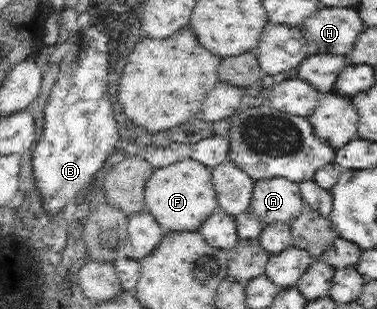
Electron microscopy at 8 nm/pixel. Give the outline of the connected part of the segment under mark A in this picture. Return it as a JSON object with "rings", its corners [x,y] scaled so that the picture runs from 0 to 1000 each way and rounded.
{"rings":[[[748,570],[679,583],[660,657],[695,735],[732,718],[769,728],[806,667],[793,599]]]}

